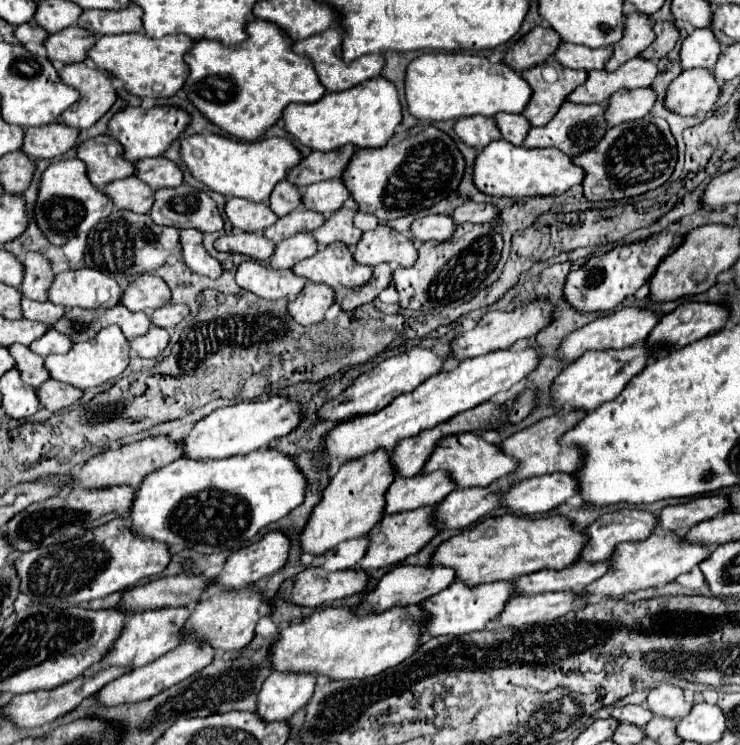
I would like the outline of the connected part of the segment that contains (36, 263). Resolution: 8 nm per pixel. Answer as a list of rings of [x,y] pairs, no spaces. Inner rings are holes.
[[[26,252],[22,266],[24,266],[24,280],[20,286],[20,294],[24,298],[44,302],[46,288],[50,288],[50,280],[54,280],[50,262],[38,252]]]

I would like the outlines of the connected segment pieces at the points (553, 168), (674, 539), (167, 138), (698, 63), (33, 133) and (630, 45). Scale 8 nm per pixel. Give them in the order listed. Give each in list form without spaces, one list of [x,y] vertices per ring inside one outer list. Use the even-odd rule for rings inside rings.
[[[494,140],[474,160],[474,186],[490,196],[558,196],[568,188],[582,184],[582,168],[574,166],[572,160],[554,148],[530,150],[524,146],[514,146],[506,140]]]
[[[654,532],[642,542],[624,542],[616,548],[614,556],[614,568],[606,572],[602,578],[594,580],[594,584],[588,584],[586,598],[596,596],[596,594],[606,594],[610,598],[622,598],[628,592],[636,592],[642,588],[654,588],[654,586],[664,586],[672,580],[676,580],[680,574],[690,572],[694,566],[698,566],[702,560],[710,556],[708,546],[702,544],[690,544],[684,540],[682,534],[676,532]]]
[[[140,106],[136,108],[124,108],[116,112],[108,122],[108,136],[118,140],[124,148],[124,158],[128,162],[138,162],[142,158],[154,158],[168,150],[168,146],[184,132],[188,126],[190,116],[174,106],[154,106],[150,110],[144,110]]]
[[[710,28],[694,30],[688,38],[682,40],[680,48],[680,66],[686,68],[706,68],[712,70],[722,48],[718,40],[714,40],[714,34]]]
[[[46,124],[38,128],[26,128],[24,130],[24,144],[22,152],[28,158],[56,158],[70,150],[78,138],[78,130],[64,126],[64,124]]]
[[[624,6],[624,36],[612,46],[612,56],[606,62],[604,70],[614,72],[630,58],[640,56],[640,52],[648,48],[652,42],[654,42],[652,22],[640,12],[634,12],[634,8]]]

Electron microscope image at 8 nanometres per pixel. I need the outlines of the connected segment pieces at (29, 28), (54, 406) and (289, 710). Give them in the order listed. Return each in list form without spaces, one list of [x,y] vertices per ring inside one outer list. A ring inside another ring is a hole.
[[[26,22],[26,24],[20,24],[20,26],[14,30],[14,36],[16,36],[16,40],[18,40],[20,44],[26,44],[26,42],[38,42],[38,44],[42,44],[48,34],[46,34],[42,28],[32,26],[32,24]]]
[[[46,380],[42,386],[36,388],[36,396],[46,410],[58,412],[74,404],[82,396],[82,392],[78,392],[78,388],[58,384],[58,380]]]
[[[272,672],[258,694],[258,714],[264,720],[288,720],[312,698],[316,680],[312,672]]]

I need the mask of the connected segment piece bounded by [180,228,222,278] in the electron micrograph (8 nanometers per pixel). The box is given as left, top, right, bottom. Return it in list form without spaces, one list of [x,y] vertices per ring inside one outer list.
[[[180,230],[180,246],[182,246],[182,260],[184,264],[208,278],[218,278],[222,274],[222,264],[214,260],[202,246],[202,232],[198,230]]]

